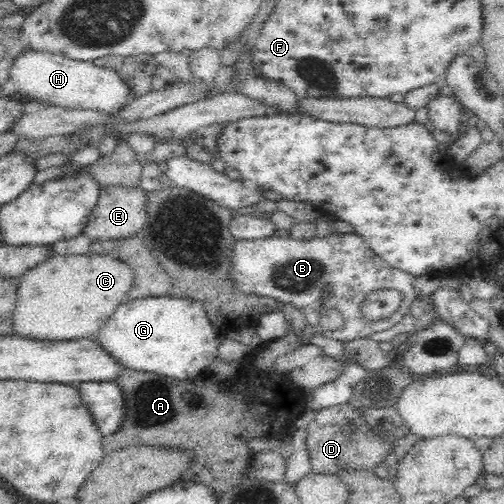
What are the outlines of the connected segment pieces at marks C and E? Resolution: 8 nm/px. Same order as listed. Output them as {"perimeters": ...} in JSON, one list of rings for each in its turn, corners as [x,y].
{"perimeters":[[[[104,254],[53,255],[38,266],[27,270],[20,277],[15,290],[16,302],[11,310],[12,335],[28,340],[56,341],[92,336],[96,330],[100,330],[106,324],[114,308],[125,301],[125,294],[137,281],[133,270],[127,264]]],[[[106,186],[99,190],[97,203],[83,228],[83,233],[92,242],[124,239],[137,235],[146,224],[146,192],[139,187]]]]}

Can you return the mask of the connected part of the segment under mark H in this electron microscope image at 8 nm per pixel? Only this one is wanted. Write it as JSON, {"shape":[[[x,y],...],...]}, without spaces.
{"shape":[[[33,49],[20,51],[11,61],[9,78],[18,83],[20,92],[40,99],[46,105],[89,109],[112,116],[134,98],[115,70],[96,66],[93,61],[72,60],[64,55]]]}

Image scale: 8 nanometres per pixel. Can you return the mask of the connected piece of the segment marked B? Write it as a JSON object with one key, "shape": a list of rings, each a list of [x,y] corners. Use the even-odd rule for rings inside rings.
{"shape":[[[353,232],[332,233],[324,238],[314,237],[304,241],[274,235],[252,240],[235,240],[227,279],[242,294],[258,294],[291,304],[305,314],[307,322],[313,326],[318,335],[338,341],[352,341],[396,326],[417,298],[416,289],[412,284],[413,276],[388,266]],[[328,282],[331,284],[333,297],[320,303],[320,290]],[[390,289],[402,295],[400,306],[390,316],[380,321],[369,321],[364,318],[362,313],[364,300],[372,292]],[[326,309],[340,312],[345,320],[342,328],[328,330],[322,326],[320,318]]]}

